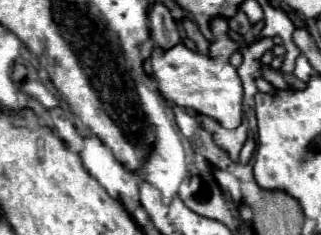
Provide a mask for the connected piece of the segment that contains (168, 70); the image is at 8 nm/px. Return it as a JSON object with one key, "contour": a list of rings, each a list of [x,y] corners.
{"contour":[[[218,17],[218,19],[214,19],[212,21],[212,33],[214,33],[214,39],[212,39],[212,43],[210,43],[210,57],[206,57],[206,55],[200,55],[200,53],[196,53],[196,51],[190,51],[184,43],[178,43],[178,45],[174,45],[172,49],[166,49],[166,51],[160,51],[160,49],[154,49],[152,51],[152,57],[150,57],[150,61],[152,61],[152,77],[156,79],[156,83],[158,83],[158,87],[160,87],[160,93],[168,99],[168,101],[172,101],[174,105],[178,105],[178,107],[192,107],[196,113],[200,113],[200,115],[208,115],[208,117],[212,117],[212,119],[216,119],[222,127],[226,127],[226,129],[236,129],[240,123],[242,123],[242,83],[240,83],[240,77],[238,77],[238,73],[236,73],[236,69],[230,65],[230,55],[242,45],[250,45],[250,43],[255,42],[246,42],[247,40],[252,40],[256,37],[258,37],[264,27],[264,20],[259,21],[258,23],[254,24],[251,28],[251,30],[247,33],[247,36],[242,41],[242,43],[236,43],[236,41],[232,41],[228,35],[226,35],[226,31],[228,31],[228,21],[226,19],[222,19],[222,17]]]}

